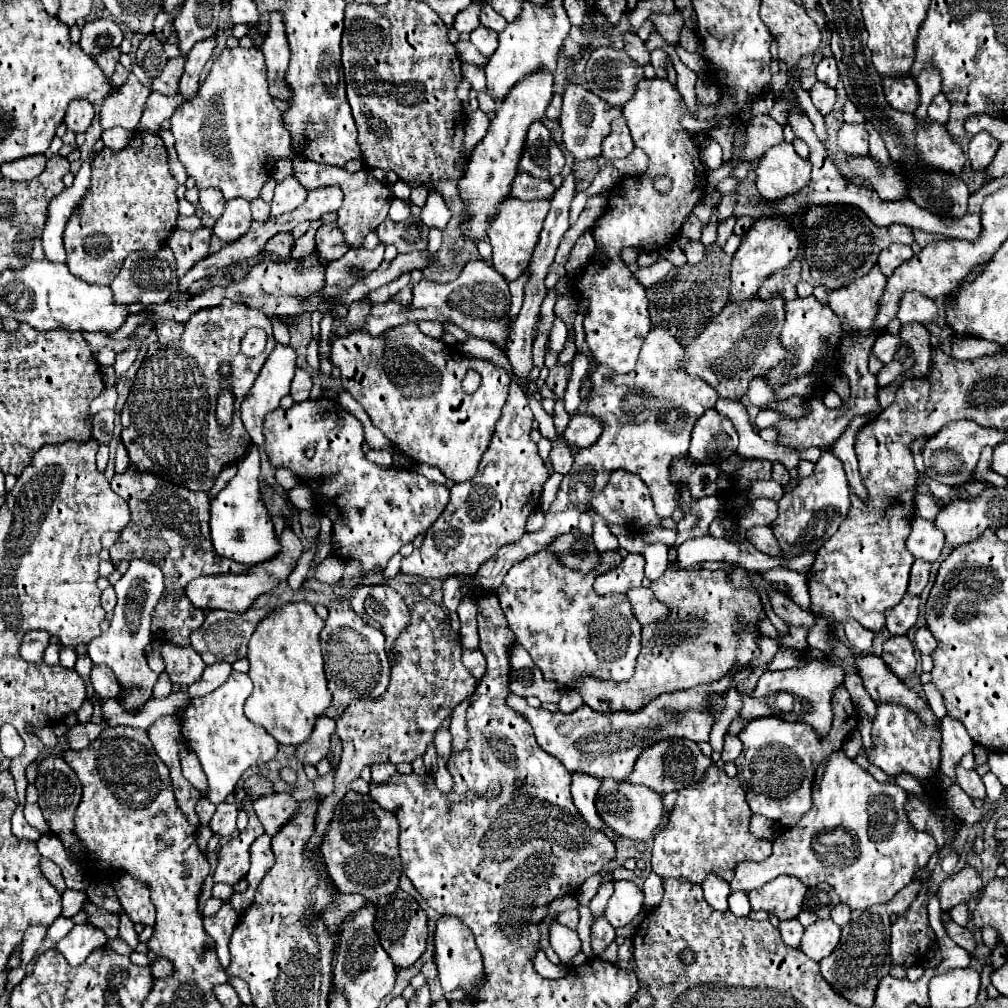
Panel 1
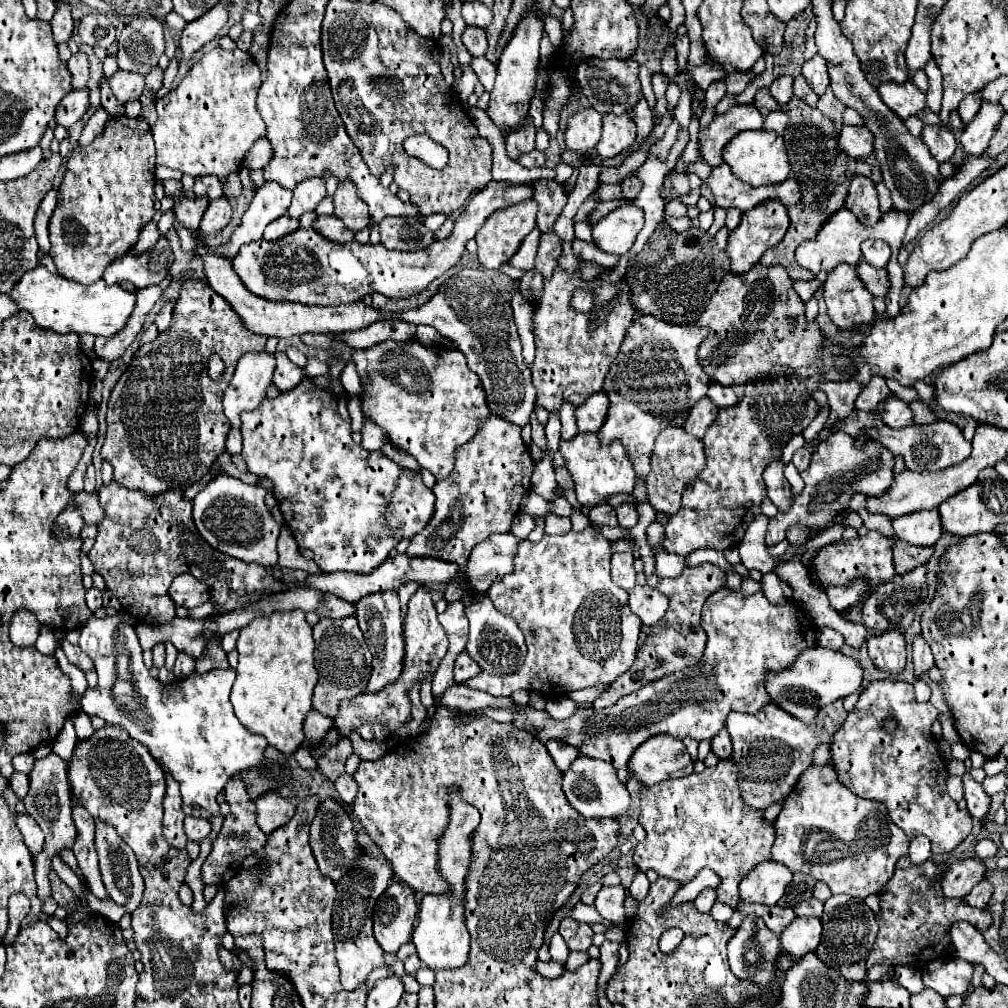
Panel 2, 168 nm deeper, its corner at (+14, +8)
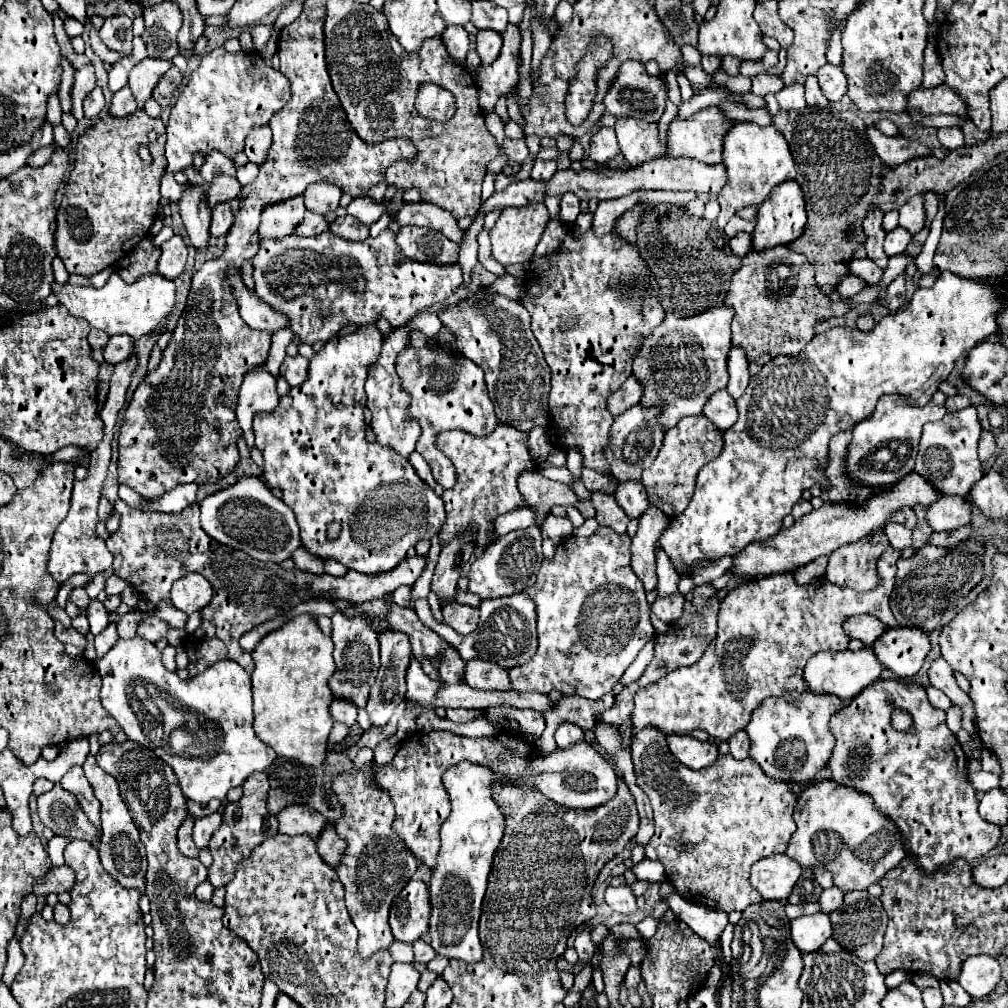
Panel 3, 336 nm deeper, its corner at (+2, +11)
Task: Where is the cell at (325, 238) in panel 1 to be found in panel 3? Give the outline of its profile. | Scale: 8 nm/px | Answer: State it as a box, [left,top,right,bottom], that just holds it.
[330,214,370,240]

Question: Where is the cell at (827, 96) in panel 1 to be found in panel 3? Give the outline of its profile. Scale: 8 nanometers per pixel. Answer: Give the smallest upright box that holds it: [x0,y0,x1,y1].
[806,76,828,108]

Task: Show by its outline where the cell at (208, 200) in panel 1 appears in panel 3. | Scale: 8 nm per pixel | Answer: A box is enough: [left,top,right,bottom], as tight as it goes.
[200,152,236,184]

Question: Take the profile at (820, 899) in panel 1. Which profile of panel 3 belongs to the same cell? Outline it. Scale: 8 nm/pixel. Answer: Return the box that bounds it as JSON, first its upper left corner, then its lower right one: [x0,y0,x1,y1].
[788,870,822,904]

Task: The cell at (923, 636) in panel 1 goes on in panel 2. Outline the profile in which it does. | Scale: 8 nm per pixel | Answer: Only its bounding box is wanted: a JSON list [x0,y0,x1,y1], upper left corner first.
[912,637,934,677]

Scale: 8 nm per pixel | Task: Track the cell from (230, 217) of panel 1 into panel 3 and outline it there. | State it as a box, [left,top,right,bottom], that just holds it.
[210,202,234,236]

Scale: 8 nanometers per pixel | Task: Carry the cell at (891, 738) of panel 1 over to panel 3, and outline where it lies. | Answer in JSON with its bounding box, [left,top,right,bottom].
[828,679,1000,874]

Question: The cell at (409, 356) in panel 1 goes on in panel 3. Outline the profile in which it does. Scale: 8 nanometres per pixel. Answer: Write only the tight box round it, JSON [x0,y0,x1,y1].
[396,346,498,488]

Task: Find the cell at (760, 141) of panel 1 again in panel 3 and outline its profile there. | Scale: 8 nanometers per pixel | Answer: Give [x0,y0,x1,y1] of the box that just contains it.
[668,106,736,164]

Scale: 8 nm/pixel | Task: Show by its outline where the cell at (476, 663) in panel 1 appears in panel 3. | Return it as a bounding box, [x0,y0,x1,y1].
[464,660,510,690]

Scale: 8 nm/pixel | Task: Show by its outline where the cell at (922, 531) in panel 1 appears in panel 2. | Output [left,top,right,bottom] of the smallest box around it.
[894,509,942,547]

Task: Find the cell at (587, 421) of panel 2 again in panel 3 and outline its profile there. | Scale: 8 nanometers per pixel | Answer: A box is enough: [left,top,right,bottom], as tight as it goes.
[606,376,642,416]

